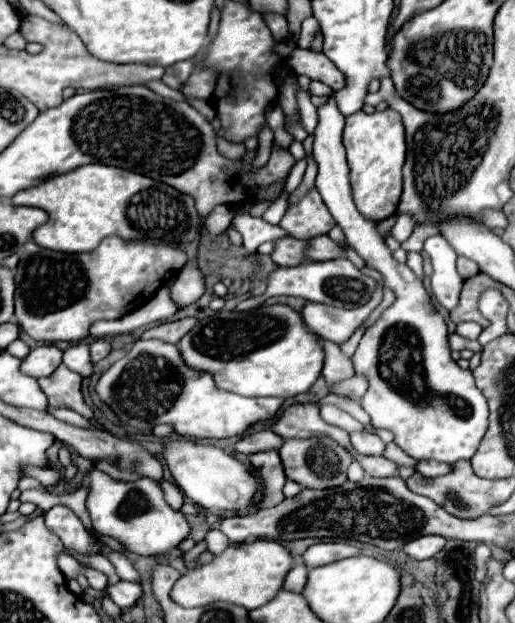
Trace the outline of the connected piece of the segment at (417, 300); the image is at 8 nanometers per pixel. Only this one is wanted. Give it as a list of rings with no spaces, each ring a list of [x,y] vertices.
[[[329,96],[325,104],[317,108],[317,128],[313,132],[313,160],[317,162],[317,190],[329,208],[331,216],[335,222],[341,226],[347,244],[363,258],[367,268],[377,270],[383,276],[383,286],[393,290],[395,302],[381,314],[381,318],[369,326],[359,342],[357,352],[353,354],[351,362],[355,368],[357,376],[365,376],[369,380],[369,388],[365,396],[359,400],[361,408],[371,416],[371,424],[375,428],[385,428],[395,436],[395,444],[409,454],[415,460],[421,458],[433,458],[439,462],[453,464],[461,458],[469,460],[477,448],[479,442],[487,430],[487,400],[481,396],[479,388],[475,386],[471,370],[463,370],[453,362],[451,358],[451,348],[447,342],[447,326],[441,314],[433,308],[429,294],[423,288],[423,282],[413,274],[413,270],[407,264],[401,264],[393,258],[391,250],[387,248],[383,236],[377,232],[377,224],[363,218],[361,212],[355,208],[353,198],[351,198],[351,184],[349,184],[349,166],[345,160],[345,148],[341,142],[343,126],[345,126],[345,116],[339,114],[339,108],[335,104],[335,98]]]

